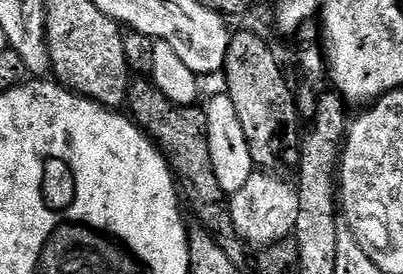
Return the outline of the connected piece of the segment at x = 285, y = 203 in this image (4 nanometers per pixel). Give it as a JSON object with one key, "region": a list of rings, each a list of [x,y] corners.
{"region":[[[264,170],[254,171],[251,178],[243,185],[243,190],[229,196],[231,222],[235,230],[254,246],[278,244],[294,235],[299,217],[299,192],[291,183],[280,180],[280,175],[270,174]]]}

